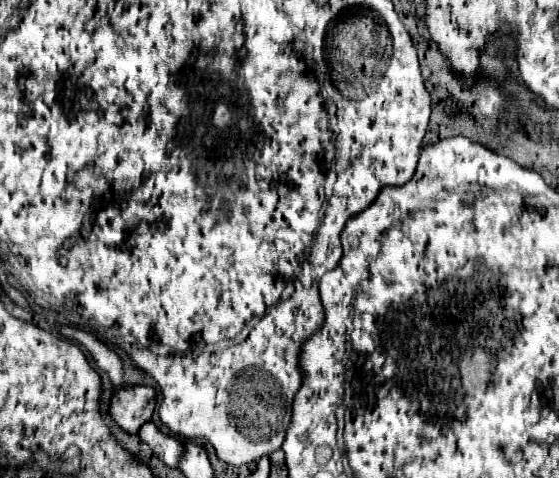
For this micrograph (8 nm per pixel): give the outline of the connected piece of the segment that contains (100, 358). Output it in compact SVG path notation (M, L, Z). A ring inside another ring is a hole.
M63 327L61 333L77 343L81 343L83 347L87 347L87 351L91 353L91 357L95 359L95 363L99 365L99 369L103 369L109 379L117 385L117 387L123 387L123 365L121 365L121 359L117 353L113 353L111 349L107 349L101 341L97 341L93 335L85 333L85 331L79 331L79 329L73 329L73 327Z

